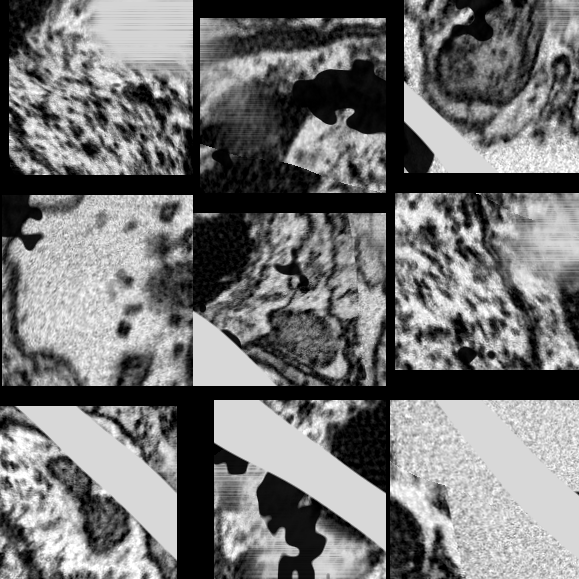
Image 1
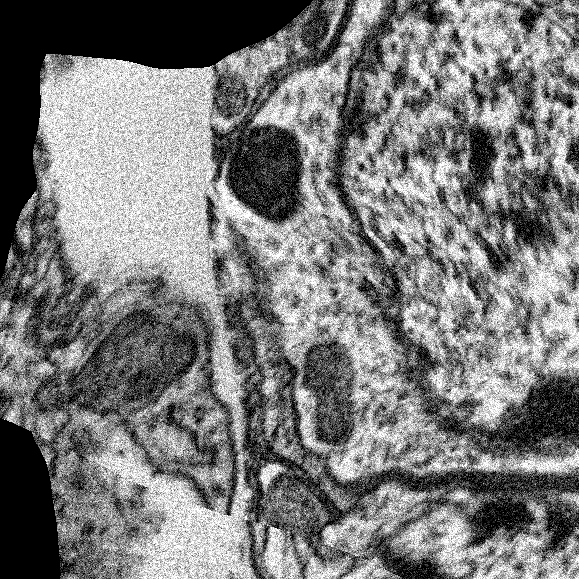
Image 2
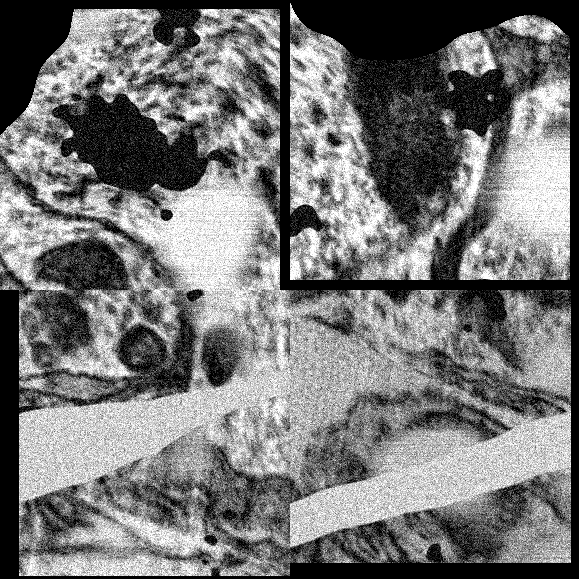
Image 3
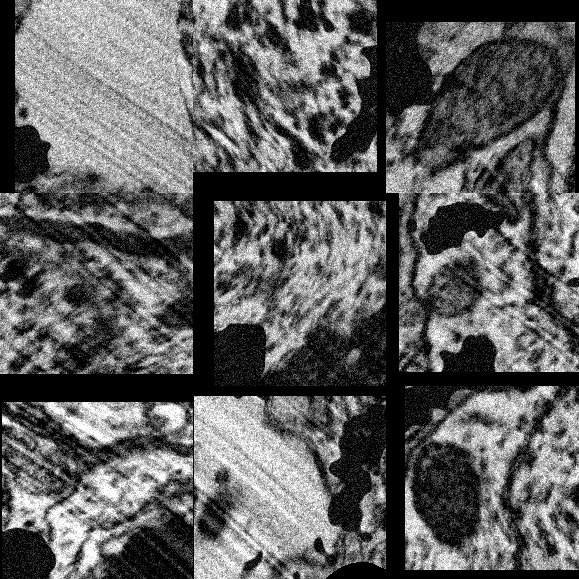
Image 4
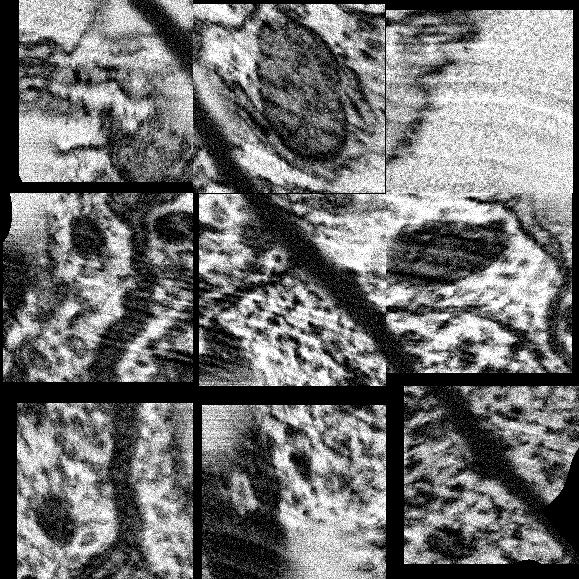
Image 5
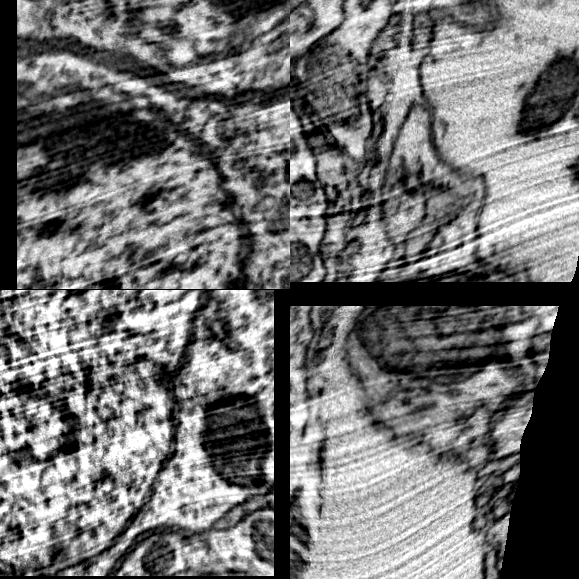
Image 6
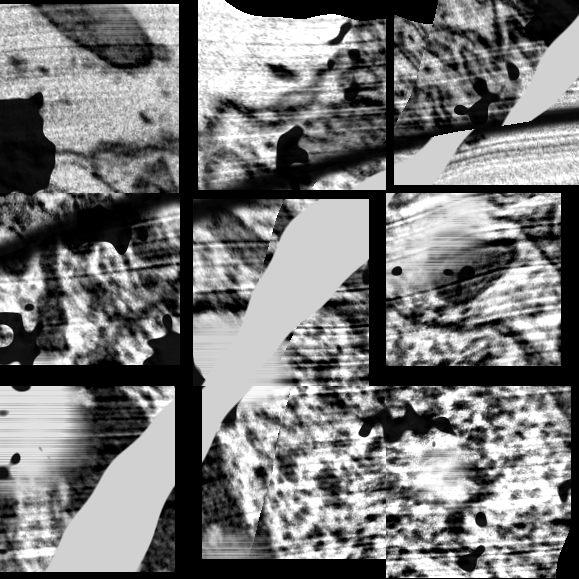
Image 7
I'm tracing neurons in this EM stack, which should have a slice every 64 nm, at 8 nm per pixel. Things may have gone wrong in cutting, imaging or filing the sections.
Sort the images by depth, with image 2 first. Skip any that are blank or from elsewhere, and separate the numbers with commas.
2, 1, 4, 6, 5, 7, 3

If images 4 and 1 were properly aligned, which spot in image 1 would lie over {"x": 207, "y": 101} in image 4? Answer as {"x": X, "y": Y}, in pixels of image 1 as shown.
{"x": 419, "y": 311}

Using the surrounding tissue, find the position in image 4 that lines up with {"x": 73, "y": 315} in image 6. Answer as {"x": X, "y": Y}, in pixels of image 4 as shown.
{"x": 273, "y": 215}

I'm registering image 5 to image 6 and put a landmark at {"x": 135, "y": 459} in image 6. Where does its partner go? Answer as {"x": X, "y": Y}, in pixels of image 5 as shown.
{"x": 465, "y": 345}

